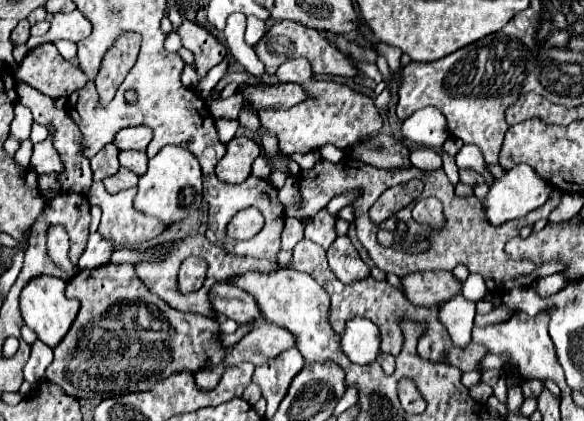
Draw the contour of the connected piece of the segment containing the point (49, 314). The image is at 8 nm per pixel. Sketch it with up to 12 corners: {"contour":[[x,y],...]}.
{"contour":[[54,277],[20,295],[24,323],[48,347],[70,331],[80,301]]}

